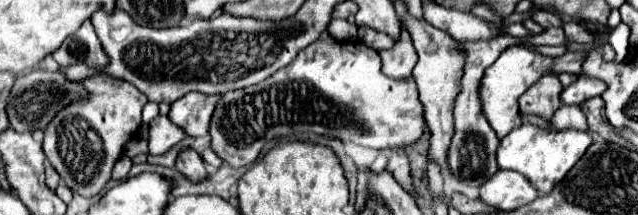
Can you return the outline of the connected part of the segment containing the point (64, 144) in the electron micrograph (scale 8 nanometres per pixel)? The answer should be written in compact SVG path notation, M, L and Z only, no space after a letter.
M95 72L79 80L79 84L87 88L87 100L75 100L75 104L63 108L55 120L51 120L45 128L43 152L73 192L91 198L111 180L113 164L123 154L123 146L137 134L147 96L131 82L107 76L105 72Z

